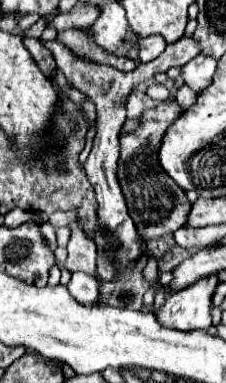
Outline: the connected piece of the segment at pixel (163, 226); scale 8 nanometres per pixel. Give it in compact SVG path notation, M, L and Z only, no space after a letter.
M165 101L159 107L143 115L141 127L135 133L121 135L121 155L119 155L119 179L129 207L129 215L143 239L157 239L165 233L173 233L187 223L191 203L185 191L161 169L157 159L157 149L165 135L165 129L181 115L177 101Z

